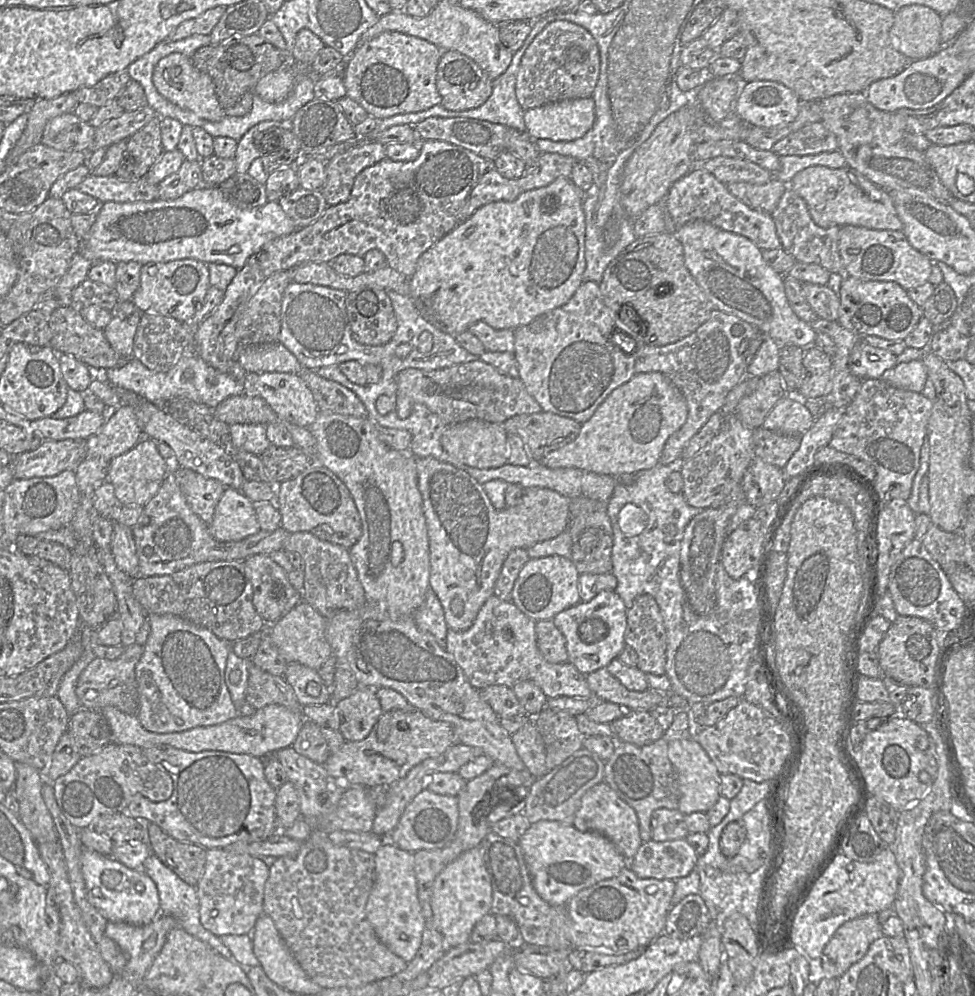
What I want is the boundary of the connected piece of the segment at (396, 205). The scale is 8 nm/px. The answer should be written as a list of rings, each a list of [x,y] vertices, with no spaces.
[[[440,140],[421,142],[420,154],[412,161],[394,161],[384,158],[357,175],[348,201],[328,206],[317,221],[273,240],[247,260],[224,290],[222,302],[196,326],[194,344],[198,354],[217,371],[222,373],[232,371],[240,349],[236,337],[237,321],[255,290],[271,275],[309,262],[331,262],[342,254],[363,257],[368,251],[378,249],[385,255],[388,266],[411,278],[420,256],[466,221],[481,206],[497,201],[514,201],[523,192],[548,186],[559,177],[569,178],[576,163],[577,161],[569,156],[541,153],[535,162],[527,165],[521,177],[508,179],[498,172],[494,160],[483,158],[466,148]]]

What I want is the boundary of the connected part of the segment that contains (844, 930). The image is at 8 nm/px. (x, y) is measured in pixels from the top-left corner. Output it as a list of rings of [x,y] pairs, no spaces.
[[[866,914],[842,924],[824,947],[820,956],[823,976],[839,979],[854,963],[862,959],[870,945],[882,937],[882,925],[878,921],[878,914]]]

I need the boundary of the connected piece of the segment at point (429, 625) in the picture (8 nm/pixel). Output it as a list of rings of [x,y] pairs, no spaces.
[[[427,589],[424,601],[414,612],[413,618],[421,631],[433,635],[439,646],[445,649],[448,627],[445,622],[443,607],[432,589]]]

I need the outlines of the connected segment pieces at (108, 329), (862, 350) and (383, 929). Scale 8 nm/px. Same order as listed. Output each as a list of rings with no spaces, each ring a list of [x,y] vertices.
[[[114,312],[113,318],[103,329],[112,348],[123,357],[132,357],[134,335],[140,322],[141,312],[120,316]]]
[[[863,339],[854,346],[849,357],[851,373],[861,380],[880,379],[886,370],[897,363],[897,356],[887,350],[873,347]]]
[[[385,842],[374,854],[374,882],[365,905],[365,915],[378,939],[406,963],[417,953],[426,918],[418,900],[413,853]]]

